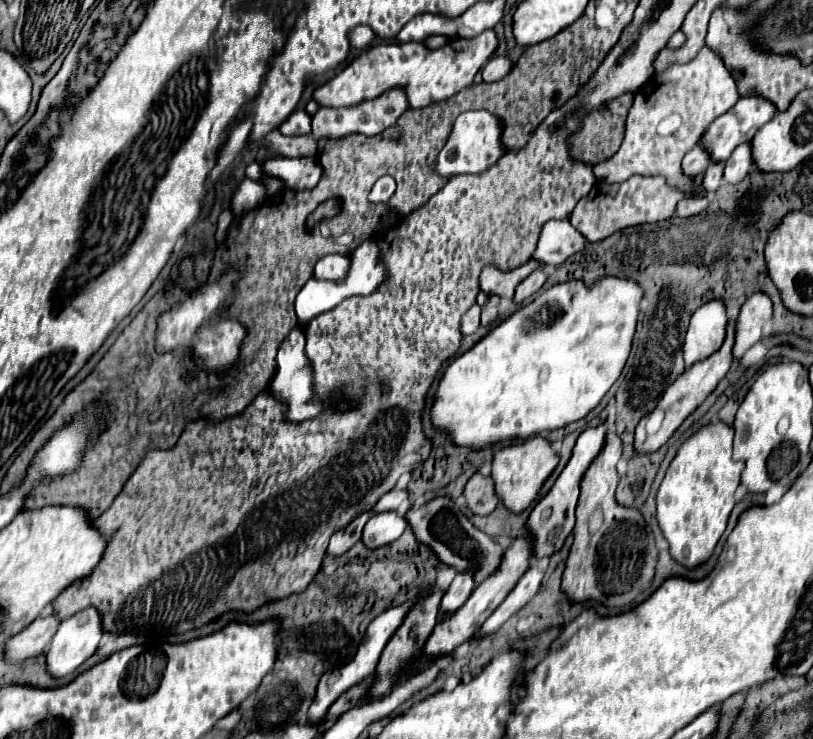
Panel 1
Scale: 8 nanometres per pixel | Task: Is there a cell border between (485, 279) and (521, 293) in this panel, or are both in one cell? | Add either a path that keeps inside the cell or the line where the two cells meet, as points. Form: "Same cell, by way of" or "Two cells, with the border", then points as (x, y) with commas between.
Two cells, with the border (512, 299), (517, 285), (525, 277), (533, 273), (536, 268), (545, 266)

